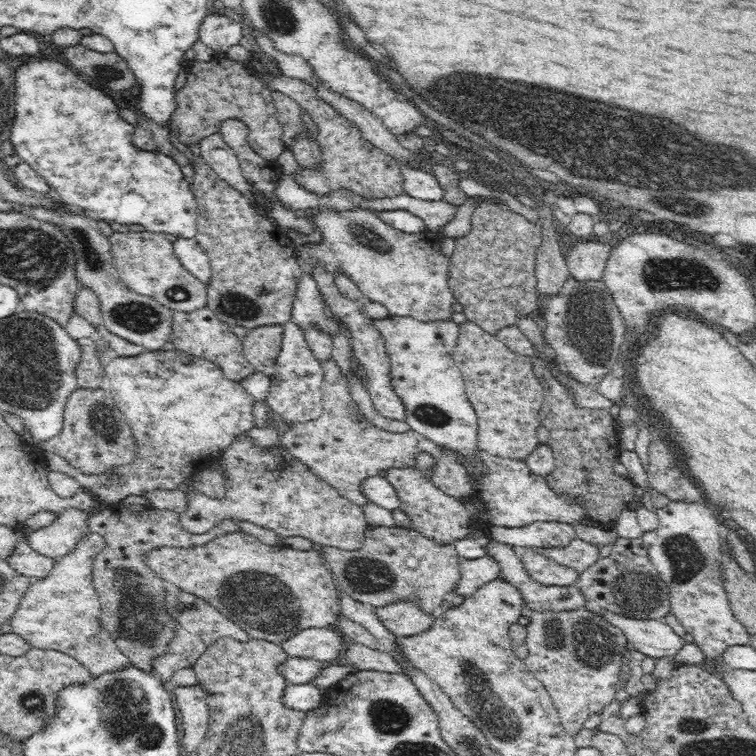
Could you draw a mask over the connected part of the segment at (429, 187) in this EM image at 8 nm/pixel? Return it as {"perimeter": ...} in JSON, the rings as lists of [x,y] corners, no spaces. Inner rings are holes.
{"perimeter":[[[402,160],[400,168],[403,174],[405,193],[408,196],[426,202],[443,200],[443,188],[432,173],[410,167],[408,160]]]}

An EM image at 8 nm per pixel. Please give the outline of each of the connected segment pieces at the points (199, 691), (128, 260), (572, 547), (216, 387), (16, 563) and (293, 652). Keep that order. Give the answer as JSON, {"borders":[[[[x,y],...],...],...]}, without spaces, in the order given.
{"borders":[[[[200,684],[178,686],[173,693],[180,706],[182,726],[184,726],[183,750],[192,753],[202,744],[202,738],[208,732],[210,722],[210,707],[206,701],[206,691]]],[[[115,232],[110,236],[110,244],[118,276],[132,291],[157,300],[172,311],[194,312],[208,306],[207,285],[182,266],[174,243],[164,233]]],[[[579,539],[570,542],[566,547],[532,547],[532,553],[542,554],[557,564],[576,570],[579,574],[586,573],[601,558],[598,547]]],[[[171,347],[156,351],[147,351],[140,356],[114,357],[103,366],[105,376],[110,380],[110,394],[130,423],[131,434],[135,440],[135,458],[121,466],[113,475],[90,476],[70,466],[64,458],[56,454],[43,451],[44,459],[48,463],[48,470],[60,474],[70,475],[80,483],[84,489],[94,493],[104,505],[116,505],[128,496],[141,496],[146,492],[178,488],[179,484],[193,475],[192,469],[203,460],[214,460],[236,436],[242,432],[252,430],[253,404],[255,398],[240,382],[228,380],[224,373],[204,358],[191,353],[178,352]]],[[[28,536],[22,538],[14,552],[5,558],[16,572],[29,576],[33,580],[50,576],[55,566],[55,559],[43,556],[38,550],[31,547]]],[[[333,627],[306,628],[281,642],[282,650],[289,657],[309,657],[318,663],[340,660],[345,638]]]]}

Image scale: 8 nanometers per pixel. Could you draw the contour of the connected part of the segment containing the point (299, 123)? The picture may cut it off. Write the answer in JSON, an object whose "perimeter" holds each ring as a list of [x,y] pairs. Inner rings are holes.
{"perimeter":[[[272,90],[271,97],[275,104],[277,120],[281,123],[283,130],[282,142],[286,143],[286,146],[290,146],[294,144],[293,140],[300,136],[301,130],[305,126],[302,114],[300,114],[301,106],[290,96],[278,90]]]}

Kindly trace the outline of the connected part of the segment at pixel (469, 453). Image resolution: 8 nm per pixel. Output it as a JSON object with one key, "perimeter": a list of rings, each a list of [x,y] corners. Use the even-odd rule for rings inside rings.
{"perimeter":[[[390,315],[385,319],[373,319],[374,329],[381,334],[390,363],[390,384],[398,398],[405,404],[406,422],[424,438],[434,441],[446,449],[460,451],[466,455],[470,474],[481,475],[485,468],[477,458],[478,419],[466,394],[466,381],[454,360],[454,348],[458,344],[460,325],[453,321],[421,322],[411,316]]]}

